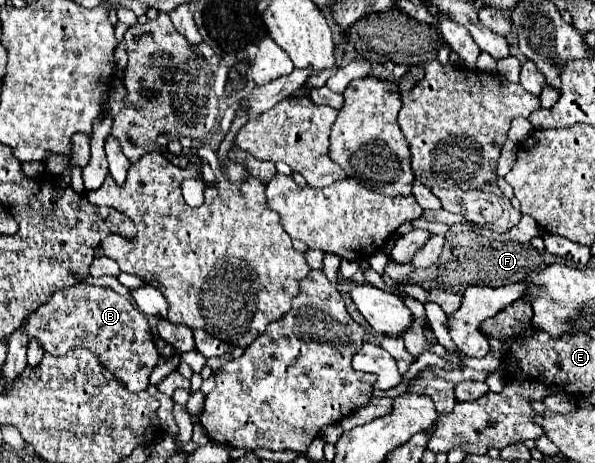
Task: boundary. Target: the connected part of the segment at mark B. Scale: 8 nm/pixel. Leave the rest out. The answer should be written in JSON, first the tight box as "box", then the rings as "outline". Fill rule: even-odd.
{"box":[19,284,159,392],"outline":[[[75,284],[57,290],[49,302],[41,304],[23,320],[19,330],[27,340],[39,340],[39,346],[53,356],[63,356],[77,346],[95,352],[99,362],[129,392],[147,390],[149,374],[159,362],[159,350],[145,314],[133,302],[103,286]]]}

